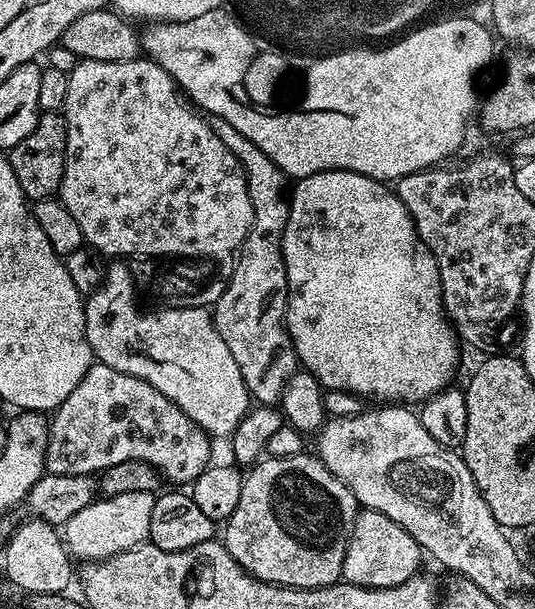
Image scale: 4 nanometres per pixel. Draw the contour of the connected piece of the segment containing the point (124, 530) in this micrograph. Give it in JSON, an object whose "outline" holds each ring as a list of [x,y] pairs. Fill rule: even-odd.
{"outline":[[[128,491],[126,495],[113,495],[97,499],[89,507],[81,507],[65,526],[65,544],[72,558],[83,563],[104,561],[134,545],[142,545],[149,538],[149,519],[153,515],[156,494]]]}

